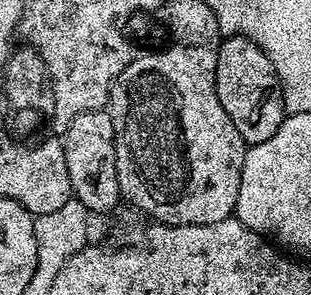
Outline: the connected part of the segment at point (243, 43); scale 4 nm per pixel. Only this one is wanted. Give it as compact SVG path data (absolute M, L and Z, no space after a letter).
M231 34L220 41L215 89L221 106L249 146L265 142L277 132L285 115L279 76L268 56L250 37Z

